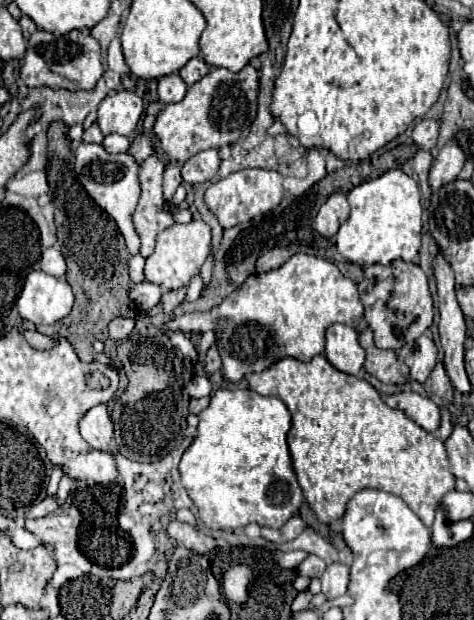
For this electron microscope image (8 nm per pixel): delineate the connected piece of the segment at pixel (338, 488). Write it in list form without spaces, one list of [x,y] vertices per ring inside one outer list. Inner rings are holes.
[[[324,354],[314,356],[310,362],[280,358],[270,368],[248,374],[246,382],[252,392],[258,392],[262,396],[276,396],[290,410],[292,428],[288,432],[288,448],[292,456],[292,466],[304,496],[320,522],[328,524],[330,520],[338,520],[350,496],[364,488],[392,492],[400,496],[426,526],[434,522],[434,512],[440,506],[442,496],[454,490],[456,480],[450,472],[444,442],[420,428],[410,418],[406,418],[404,412],[392,410],[370,382],[336,370]]]

